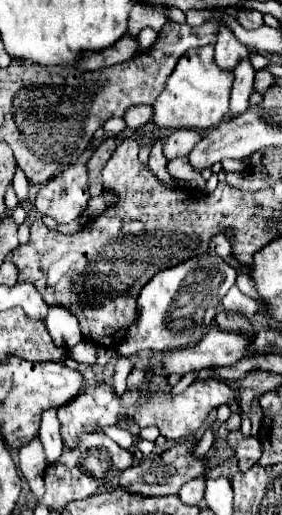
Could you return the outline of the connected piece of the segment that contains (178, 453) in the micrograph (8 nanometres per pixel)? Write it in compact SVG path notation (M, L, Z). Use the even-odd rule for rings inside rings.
M181 443L175 445L173 449L165 451L159 457L145 459L141 465L133 465L123 471L119 479L119 487L125 487L129 493L137 493L143 497L163 497L163 495L177 495L179 487L203 473L203 461L191 457L193 445L191 443Z

